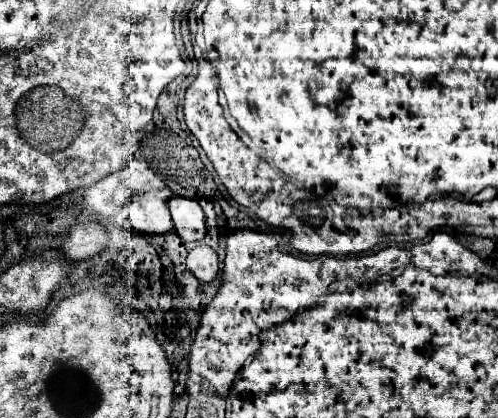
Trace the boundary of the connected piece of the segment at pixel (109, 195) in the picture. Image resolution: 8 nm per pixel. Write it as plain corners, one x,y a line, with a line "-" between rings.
135,158
129,160
125,164
125,168
121,168
119,172
109,174
107,178
85,188
85,206
91,212
95,212
107,220
127,218
131,222
131,228
135,232
143,232
143,234
165,234
173,228
171,214
167,208
169,198
171,198
171,190
165,184
161,184
157,174
151,168
147,168
145,162
135,160

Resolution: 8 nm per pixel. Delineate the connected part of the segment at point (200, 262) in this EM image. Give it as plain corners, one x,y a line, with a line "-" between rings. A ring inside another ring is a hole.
203,242
195,244
195,248
191,248
189,254
187,254
187,268
193,272
193,276
197,280
211,282
217,276
217,270
219,270
217,252

